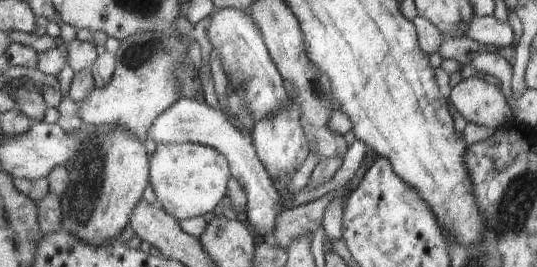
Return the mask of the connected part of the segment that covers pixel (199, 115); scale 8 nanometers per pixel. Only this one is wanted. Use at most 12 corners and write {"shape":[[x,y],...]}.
{"shape":[[178,98],[149,126],[156,144],[225,154],[245,189],[242,217],[265,238],[280,194],[253,144],[220,109]]}

